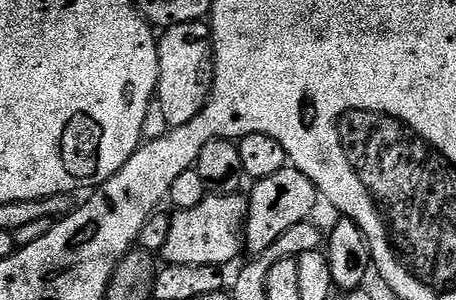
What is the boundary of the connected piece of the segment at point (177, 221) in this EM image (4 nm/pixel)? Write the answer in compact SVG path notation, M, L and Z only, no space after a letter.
M236 193L207 195L199 207L176 210L171 216L171 231L160 256L171 265L215 265L226 267L243 253L245 221L249 218L248 196Z

